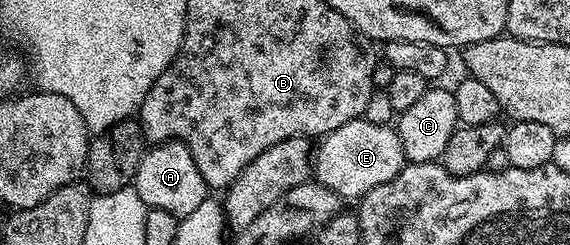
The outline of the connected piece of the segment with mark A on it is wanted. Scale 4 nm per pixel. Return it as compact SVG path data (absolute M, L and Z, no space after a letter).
M166 140L164 144L152 145L139 162L135 187L146 209L167 210L167 214L178 218L191 214L210 195L211 189L203 182L191 150L178 140Z

